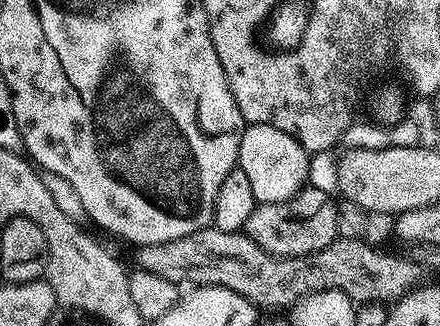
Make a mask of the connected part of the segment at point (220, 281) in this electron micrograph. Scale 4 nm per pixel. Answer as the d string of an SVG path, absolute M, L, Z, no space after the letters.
M211 227L194 230L194 234L186 234L186 238L174 238L174 242L141 244L135 251L137 254L134 264L135 267L146 270L150 274L170 278L170 282L174 282L178 286L222 286L226 290L234 290L234 294L242 294L242 298L246 298L260 310L264 310L264 308L288 310L304 297L326 290L338 290L350 297L357 305L381 303L388 306L401 300L407 292L412 291L421 283L421 265L415 264L407 255L391 256L390 253L379 252L374 245L366 243L363 239L343 240L337 238L332 241L330 246L305 256L275 256L262 250L262 246L258 246L258 242L251 240L247 232L243 230L227 232Z

